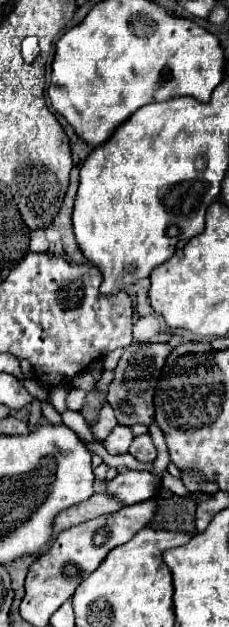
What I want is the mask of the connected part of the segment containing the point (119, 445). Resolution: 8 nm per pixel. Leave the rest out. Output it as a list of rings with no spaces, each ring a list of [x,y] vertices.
[[[115,426],[115,430],[107,436],[103,446],[109,454],[125,454],[129,450],[131,440],[133,440],[133,434],[127,426]]]

